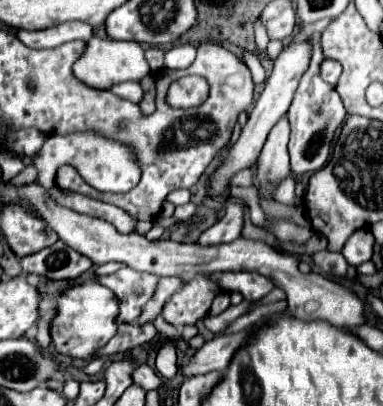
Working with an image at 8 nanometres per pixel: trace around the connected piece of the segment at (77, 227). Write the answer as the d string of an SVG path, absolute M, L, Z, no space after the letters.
M37 182L27 184L21 192L19 198L23 204L27 204L31 210L37 210L37 214L59 234L59 238L71 246L73 250L79 250L95 266L105 264L105 262L123 262L133 270L139 272L149 272L157 276L193 276L193 274L213 274L213 272L223 272L223 270L247 270L247 272L259 272L267 278L273 280L277 288L281 288L287 294L289 308L287 312L295 318L301 320L327 320L333 326L339 328L357 328L367 322L365 318L365 302L349 290L345 284L335 282L331 278L325 278L317 272L303 274L297 268L297 258L291 254L281 254L267 246L265 242L259 240L247 240L247 238L237 238L229 244L219 244L219 246L195 246L195 244L185 244L185 242L171 242L171 240L147 240L141 234L119 234L113 224L101 218L77 214L73 210L57 206L41 188Z

